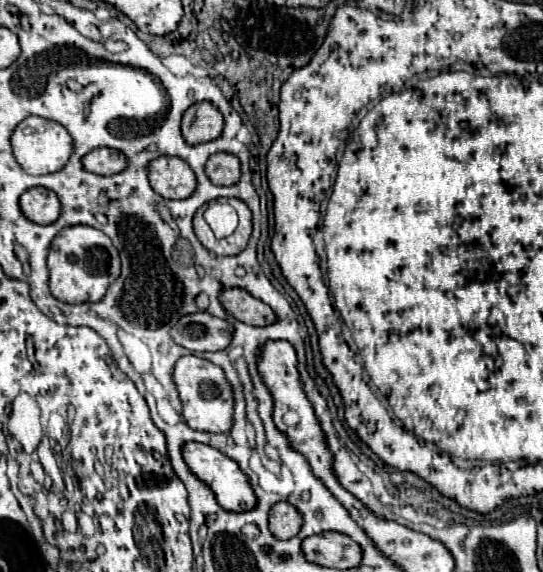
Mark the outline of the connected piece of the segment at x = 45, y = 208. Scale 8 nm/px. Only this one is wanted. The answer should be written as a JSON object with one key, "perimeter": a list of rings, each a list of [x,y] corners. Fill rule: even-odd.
{"perimeter":[[[29,188],[19,198],[21,212],[35,224],[51,224],[59,218],[61,204],[55,192],[47,188]]]}

